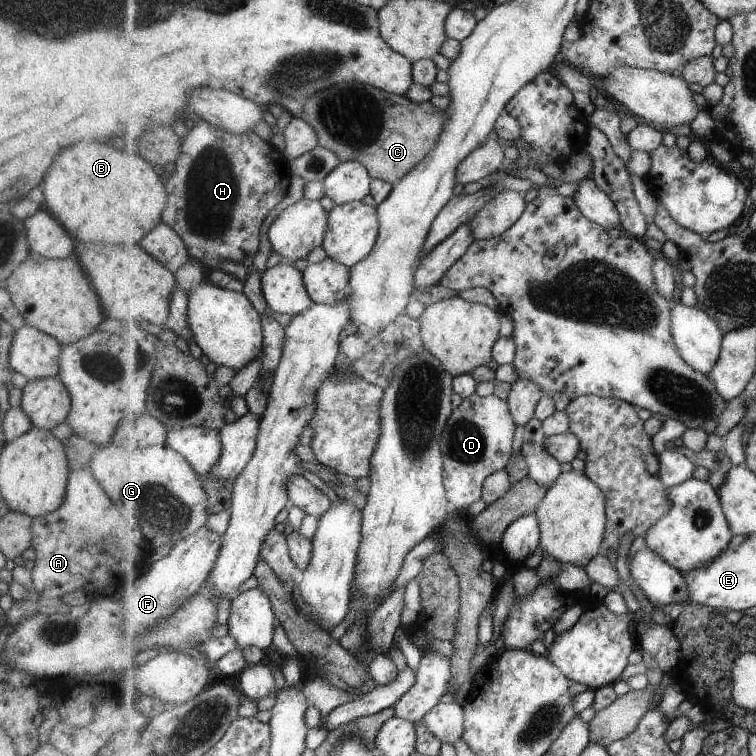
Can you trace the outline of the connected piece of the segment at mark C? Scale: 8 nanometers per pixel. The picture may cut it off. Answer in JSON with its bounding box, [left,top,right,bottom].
[301,82,450,184]

